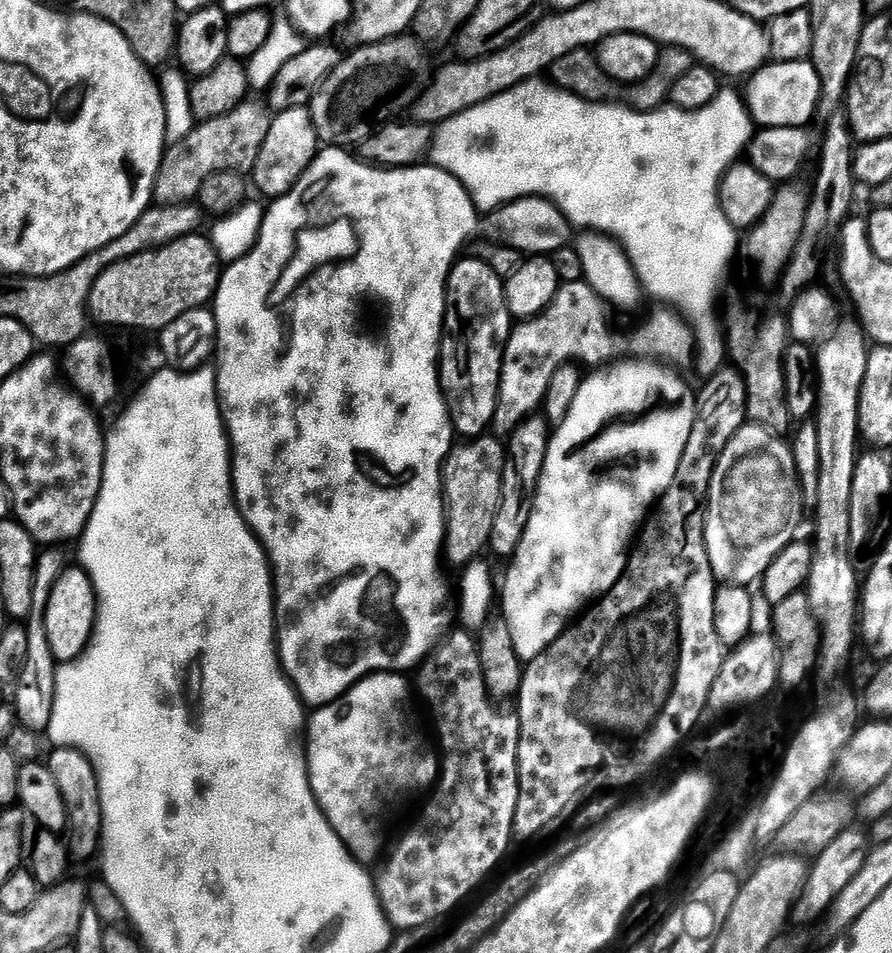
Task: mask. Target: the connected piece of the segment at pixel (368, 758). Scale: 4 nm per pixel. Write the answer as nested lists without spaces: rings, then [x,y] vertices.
[[[373,672],[359,680],[349,692],[339,696],[332,704],[319,705],[306,724],[308,781],[314,798],[322,814],[330,822],[334,834],[338,834],[349,852],[365,866],[377,863],[376,855],[380,852],[379,816],[384,804],[396,804],[415,792],[427,793],[440,778],[441,757],[433,741],[424,737],[424,732],[412,713],[408,688],[410,692],[407,675],[398,672]]]

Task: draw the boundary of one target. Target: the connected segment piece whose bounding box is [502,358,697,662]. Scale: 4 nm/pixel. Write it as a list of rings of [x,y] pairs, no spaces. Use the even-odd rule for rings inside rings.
[[[648,358],[621,359],[611,366],[601,367],[591,374],[585,375],[580,382],[578,394],[574,394],[574,406],[566,414],[566,418],[560,424],[555,425],[548,442],[548,453],[542,470],[542,478],[538,482],[536,500],[532,504],[530,514],[530,526],[526,526],[526,534],[522,536],[522,542],[518,550],[510,557],[512,564],[508,573],[504,576],[504,616],[503,623],[510,626],[510,635],[514,638],[514,650],[518,650],[518,658],[521,662],[527,662],[538,658],[543,652],[568,629],[593,602],[604,596],[622,578],[622,574],[628,568],[628,558],[634,547],[633,541],[645,520],[648,519],[649,509],[663,496],[664,491],[674,482],[674,474],[678,474],[678,462],[682,459],[682,450],[686,450],[686,442],[690,438],[690,429],[694,427],[696,417],[697,393],[679,376],[672,372],[671,367],[659,362],[653,362]]]

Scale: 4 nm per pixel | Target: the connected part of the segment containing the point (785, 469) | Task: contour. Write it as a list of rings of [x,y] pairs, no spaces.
[[[745,422],[738,434],[730,438],[726,450],[722,450],[714,466],[704,514],[704,537],[712,574],[717,581],[727,585],[755,585],[770,564],[782,554],[784,548],[797,539],[796,531],[804,520],[806,488],[796,468],[792,445],[787,439],[784,441],[772,432],[775,431],[771,427]]]

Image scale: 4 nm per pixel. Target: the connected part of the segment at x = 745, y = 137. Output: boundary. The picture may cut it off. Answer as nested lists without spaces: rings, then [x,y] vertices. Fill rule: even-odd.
[[[544,78],[527,80],[517,88],[506,90],[470,110],[462,110],[462,114],[458,114],[454,118],[443,120],[435,129],[432,138],[431,163],[435,167],[446,170],[454,178],[458,178],[461,189],[468,194],[471,203],[481,213],[493,212],[513,200],[520,200],[524,197],[545,197],[559,207],[565,218],[568,219],[568,223],[577,229],[591,230],[593,233],[604,233],[605,236],[612,237],[628,256],[641,289],[647,295],[649,292],[650,295],[657,296],[660,299],[657,301],[671,306],[683,319],[685,316],[692,323],[692,328],[696,331],[696,368],[701,372],[701,377],[707,378],[719,372],[726,364],[726,338],[722,333],[718,312],[716,316],[714,300],[720,278],[723,276],[728,263],[731,262],[732,255],[738,252],[737,229],[732,227],[732,223],[726,218],[726,214],[722,214],[720,209],[720,177],[745,155],[748,145],[752,143],[754,121],[748,112],[745,97],[741,93],[739,96],[738,93],[728,92],[728,90],[720,91],[714,98],[714,102],[710,102],[710,106],[702,106],[702,110],[690,110],[689,112],[671,106],[658,108],[654,112],[637,112],[635,108],[617,104],[611,104],[611,102],[594,104],[591,100],[573,96],[572,93],[553,86]]]

